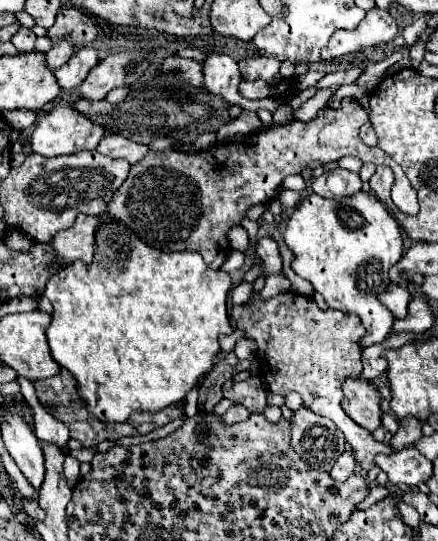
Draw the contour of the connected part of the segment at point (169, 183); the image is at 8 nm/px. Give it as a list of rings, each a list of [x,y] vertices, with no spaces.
[[[345,98],[339,110],[323,108],[311,122],[293,120],[261,130],[251,136],[251,146],[213,146],[199,154],[175,154],[175,150],[149,152],[139,164],[131,166],[127,180],[111,198],[107,212],[111,218],[135,230],[149,246],[161,252],[195,250],[211,270],[219,270],[229,254],[227,230],[233,224],[241,224],[251,206],[271,200],[287,174],[299,174],[305,166],[317,168],[327,162],[337,162],[343,156],[357,156],[363,162],[389,166],[393,170],[393,204],[401,212],[415,216],[419,212],[415,188],[389,154],[361,142],[359,128],[365,122],[367,112],[359,102]]]

